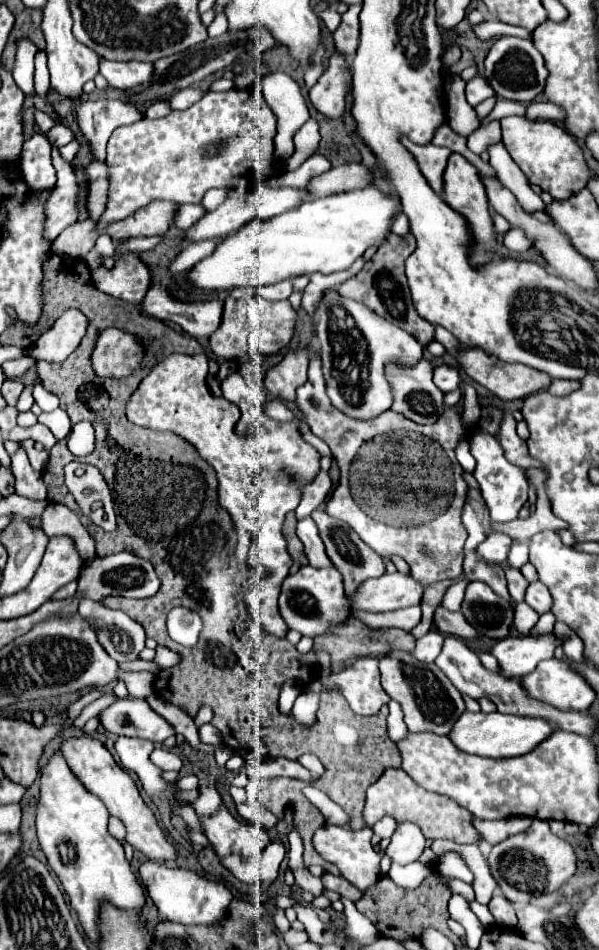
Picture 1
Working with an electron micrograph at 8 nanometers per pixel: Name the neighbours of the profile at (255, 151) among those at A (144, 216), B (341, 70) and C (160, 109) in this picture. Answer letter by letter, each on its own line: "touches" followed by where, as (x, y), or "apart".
A: touches (141, 208)
B: apart
C: touches (158, 118)

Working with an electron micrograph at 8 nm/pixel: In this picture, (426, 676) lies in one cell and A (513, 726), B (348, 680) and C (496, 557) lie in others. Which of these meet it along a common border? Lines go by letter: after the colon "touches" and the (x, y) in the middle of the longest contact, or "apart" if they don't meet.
A: touches (455, 722)
B: touches (380, 681)
C: apart

